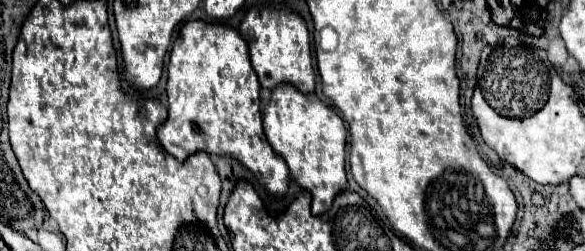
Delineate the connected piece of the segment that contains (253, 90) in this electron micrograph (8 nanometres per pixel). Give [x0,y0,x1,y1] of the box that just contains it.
[159,21,289,197]

